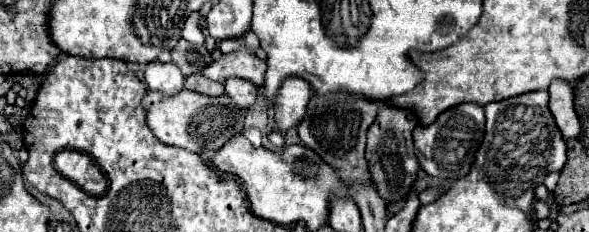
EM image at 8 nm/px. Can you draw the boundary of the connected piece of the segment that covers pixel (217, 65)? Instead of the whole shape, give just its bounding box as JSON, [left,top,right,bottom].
[201,47,267,87]

